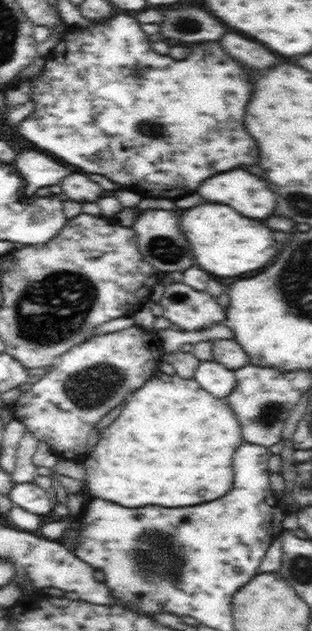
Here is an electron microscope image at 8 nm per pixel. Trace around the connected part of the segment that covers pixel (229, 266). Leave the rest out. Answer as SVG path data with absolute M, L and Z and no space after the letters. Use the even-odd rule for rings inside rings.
M201 205L187 211L183 229L191 237L201 269L217 277L237 277L237 273L261 269L275 255L271 231L265 229L263 223L239 215L227 205Z

